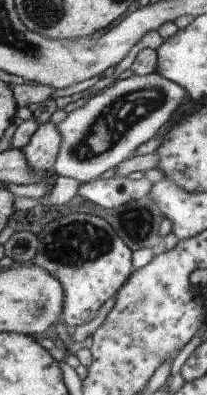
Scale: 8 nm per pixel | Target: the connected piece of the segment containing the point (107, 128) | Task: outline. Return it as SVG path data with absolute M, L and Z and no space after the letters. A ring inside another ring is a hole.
M157 72L129 76L103 88L58 124L64 143L61 144L54 176L68 176L83 182L115 168L129 158L139 144L157 134L157 130L175 114L185 92L184 88Z

